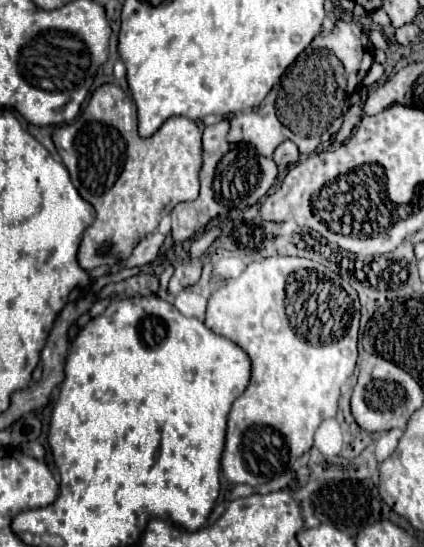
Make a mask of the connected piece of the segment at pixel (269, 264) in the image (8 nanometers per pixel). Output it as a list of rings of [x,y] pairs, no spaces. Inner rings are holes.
[[[264,258],[260,262],[252,262],[238,278],[230,278],[226,280],[210,298],[208,298],[208,308],[206,308],[206,326],[232,340],[234,344],[238,344],[252,362],[252,376],[250,376],[250,384],[248,388],[234,400],[232,410],[228,414],[228,434],[226,434],[226,448],[224,448],[224,456],[222,456],[222,474],[228,482],[232,484],[250,484],[250,486],[258,486],[258,484],[266,484],[272,478],[284,474],[284,470],[290,470],[292,464],[296,462],[298,456],[302,456],[304,452],[308,452],[312,448],[312,438],[316,428],[320,426],[322,420],[336,416],[338,412],[338,398],[340,398],[340,386],[352,376],[356,367],[356,358],[358,358],[358,350],[356,350],[356,342],[358,342],[358,322],[360,322],[360,302],[358,302],[358,294],[352,290],[350,286],[346,288],[346,282],[340,278],[338,284],[334,280],[334,276],[338,276],[336,272],[328,270],[326,266],[312,262],[308,258]],[[290,276],[294,276],[298,280],[298,286],[304,290],[306,286],[306,296],[302,298],[300,306],[294,308],[298,304],[298,300],[288,300],[288,280]]]

